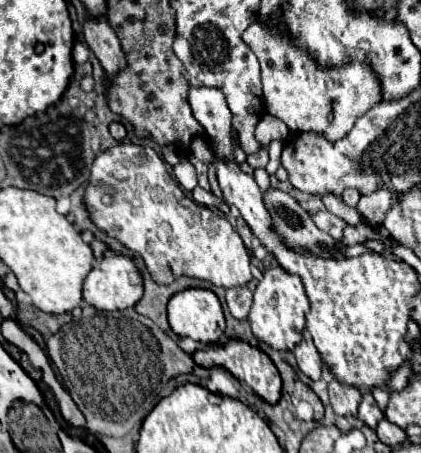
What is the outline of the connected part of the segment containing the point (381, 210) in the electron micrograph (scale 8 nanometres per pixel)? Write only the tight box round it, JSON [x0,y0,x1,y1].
[359,189,391,227]

